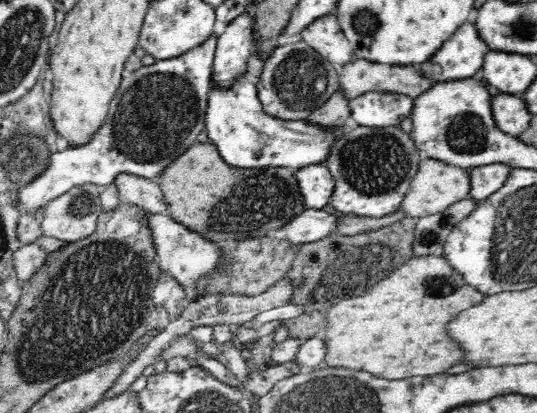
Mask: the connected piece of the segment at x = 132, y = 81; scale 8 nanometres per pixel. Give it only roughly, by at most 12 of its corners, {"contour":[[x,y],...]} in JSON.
{"contour":[[216,34],[124,72],[93,140],[19,190],[161,176],[205,130]]}

